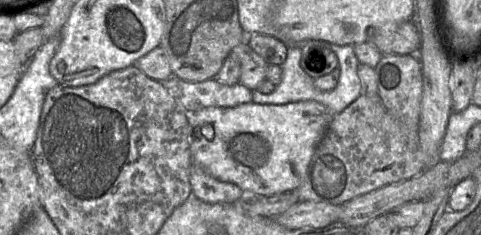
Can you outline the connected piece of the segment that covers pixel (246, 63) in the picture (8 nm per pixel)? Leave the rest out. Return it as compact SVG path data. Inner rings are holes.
M241 42L235 46L230 54L233 58L237 58L241 67L239 83L250 90L256 90L258 85L266 79L266 71L269 64L258 55L245 42Z

